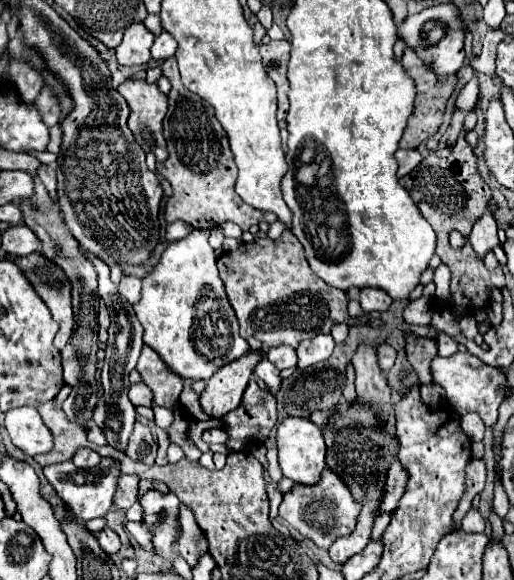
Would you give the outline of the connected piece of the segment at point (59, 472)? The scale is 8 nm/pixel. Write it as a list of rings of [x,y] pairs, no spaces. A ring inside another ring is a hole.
[[[103,457],[97,467],[87,471],[81,471],[71,461],[65,461],[65,463],[45,467],[43,473],[47,481],[55,487],[57,495],[65,501],[65,505],[69,505],[73,513],[77,513],[77,517],[81,517],[83,521],[91,521],[97,517],[105,517],[113,509],[113,495],[117,491],[117,479],[121,475],[119,467],[121,467],[119,461],[111,457]]]

